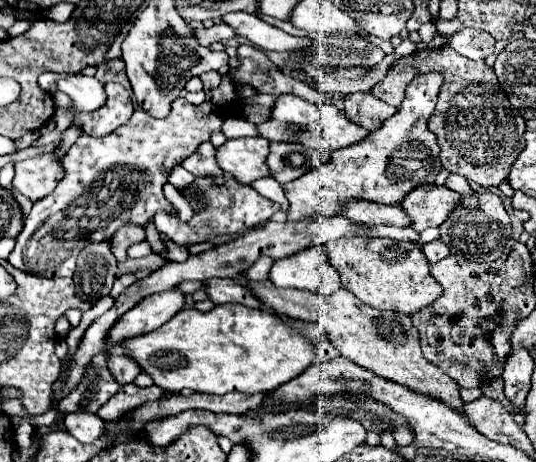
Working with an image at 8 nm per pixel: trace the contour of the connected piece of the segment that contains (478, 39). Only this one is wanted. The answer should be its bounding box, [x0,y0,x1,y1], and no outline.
[447,29,495,61]

